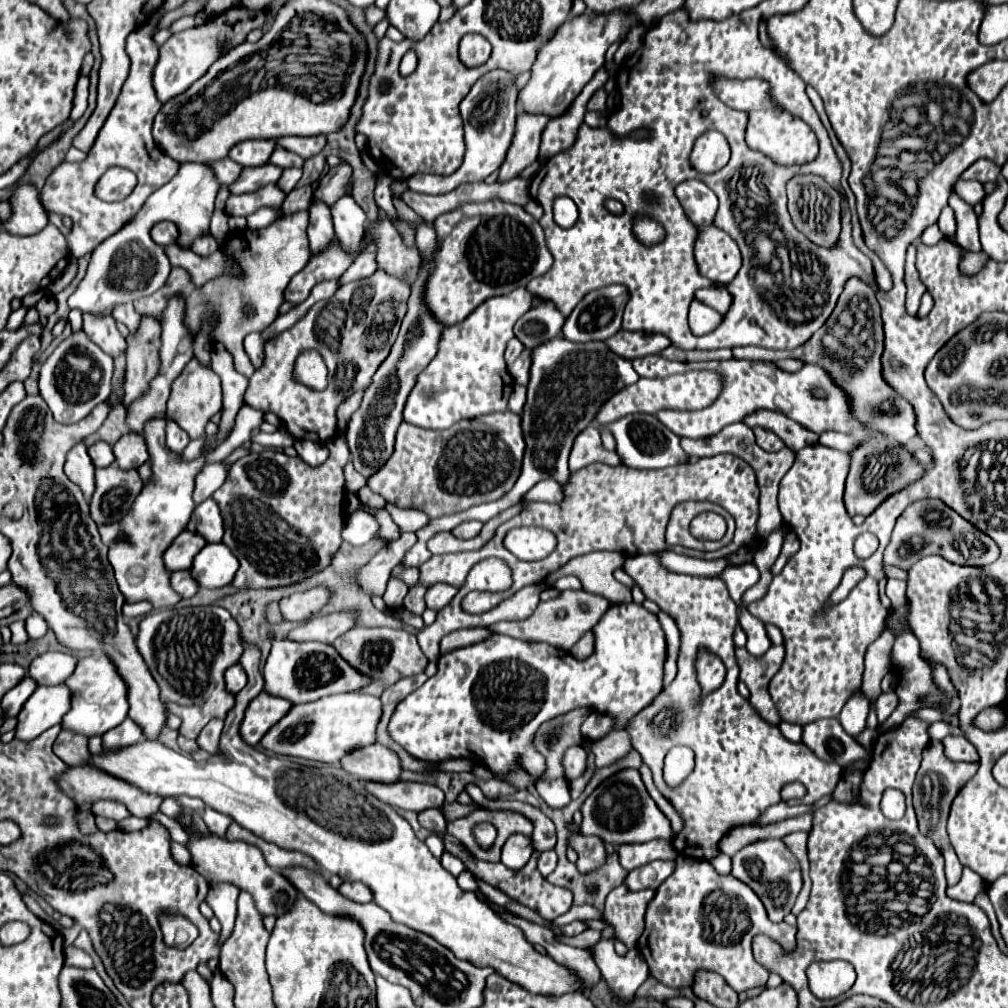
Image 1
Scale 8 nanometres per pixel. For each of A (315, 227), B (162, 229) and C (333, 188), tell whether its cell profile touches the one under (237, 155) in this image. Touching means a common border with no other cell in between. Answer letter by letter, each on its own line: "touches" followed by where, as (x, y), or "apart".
A: apart
B: apart
C: apart

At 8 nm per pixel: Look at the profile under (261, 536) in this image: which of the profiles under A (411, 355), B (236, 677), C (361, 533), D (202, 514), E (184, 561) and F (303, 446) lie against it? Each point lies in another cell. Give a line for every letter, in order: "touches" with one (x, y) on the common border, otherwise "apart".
A: touches (348, 447)
B: apart
C: touches (342, 529)
D: touches (221, 515)
E: apart
F: touches (317, 464)

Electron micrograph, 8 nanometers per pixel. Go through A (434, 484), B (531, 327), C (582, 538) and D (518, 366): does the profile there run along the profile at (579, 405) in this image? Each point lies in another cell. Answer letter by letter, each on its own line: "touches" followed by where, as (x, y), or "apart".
A: touches (522, 459)
B: touches (546, 341)
C: touches (567, 480)
D: touches (530, 365)

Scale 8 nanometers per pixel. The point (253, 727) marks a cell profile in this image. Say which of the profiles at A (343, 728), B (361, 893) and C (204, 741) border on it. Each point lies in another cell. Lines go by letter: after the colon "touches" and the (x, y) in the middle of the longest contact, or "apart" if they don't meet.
A: touches (275, 724)
B: apart
C: apart

